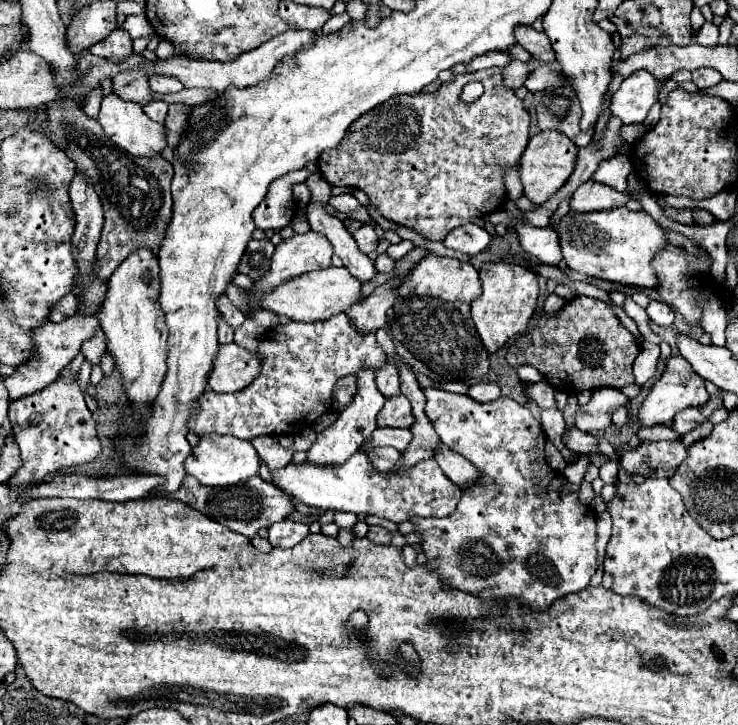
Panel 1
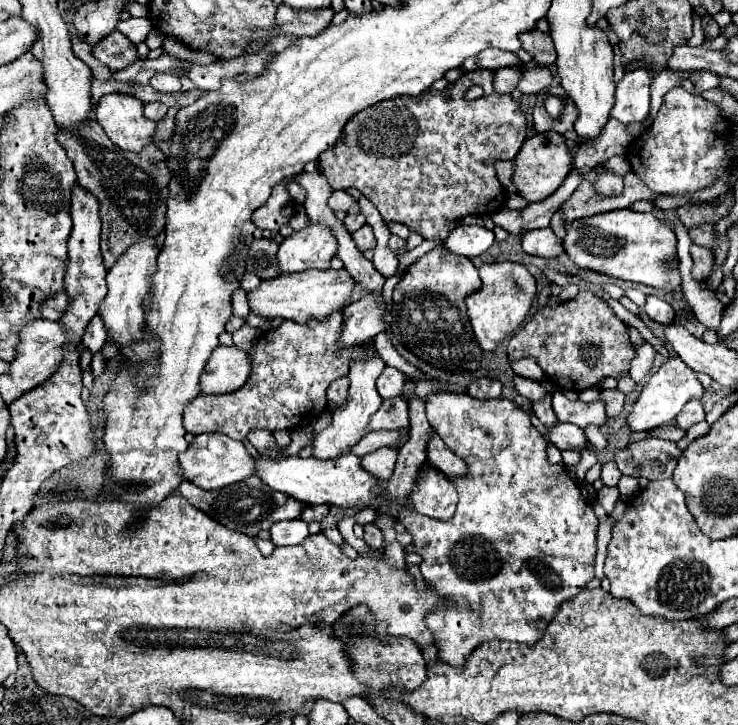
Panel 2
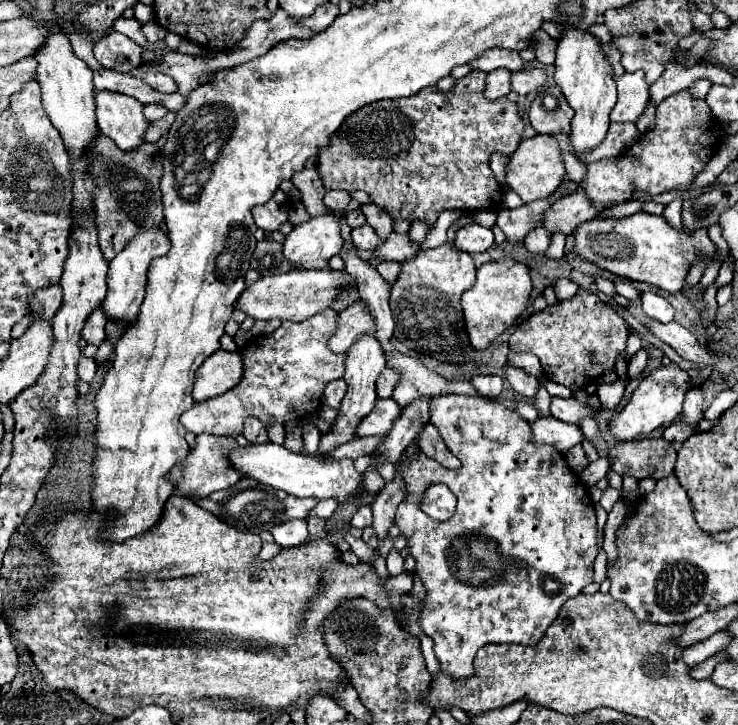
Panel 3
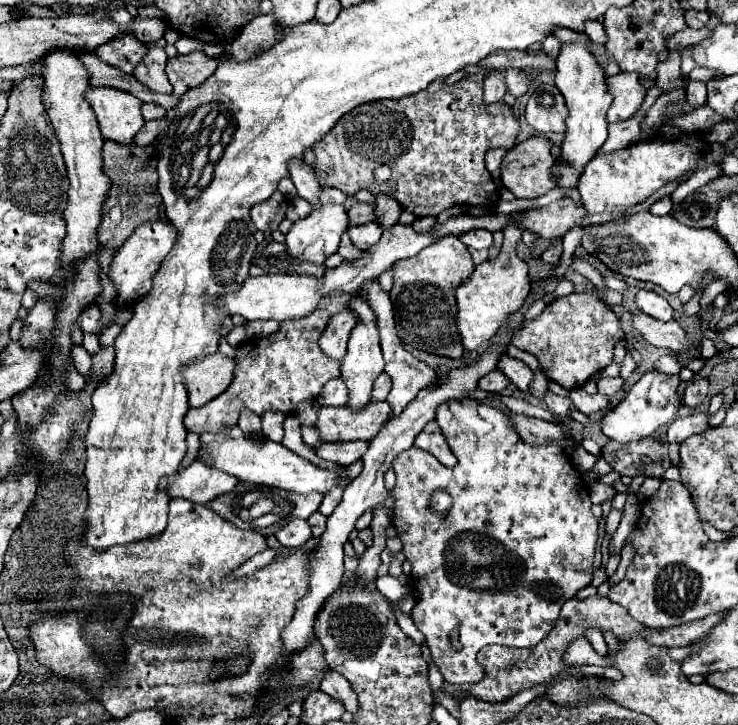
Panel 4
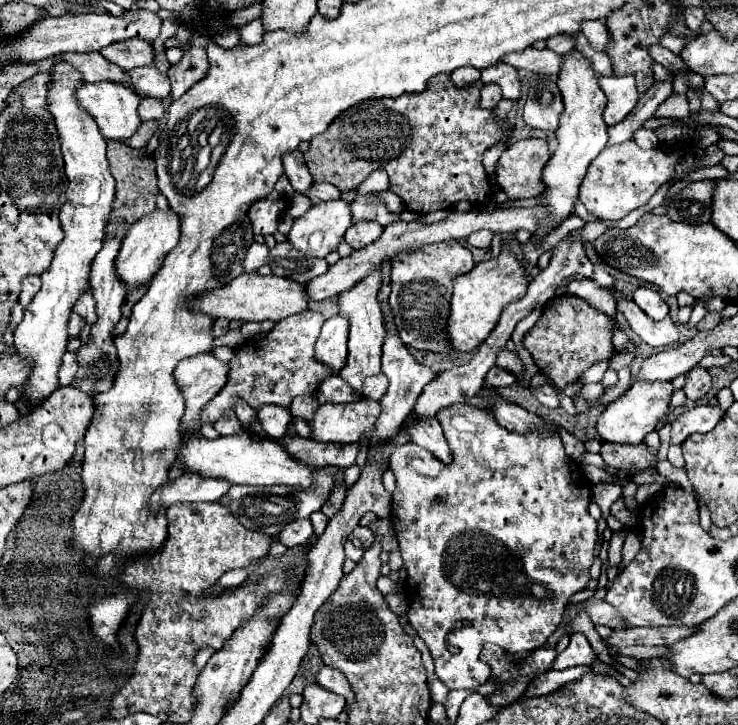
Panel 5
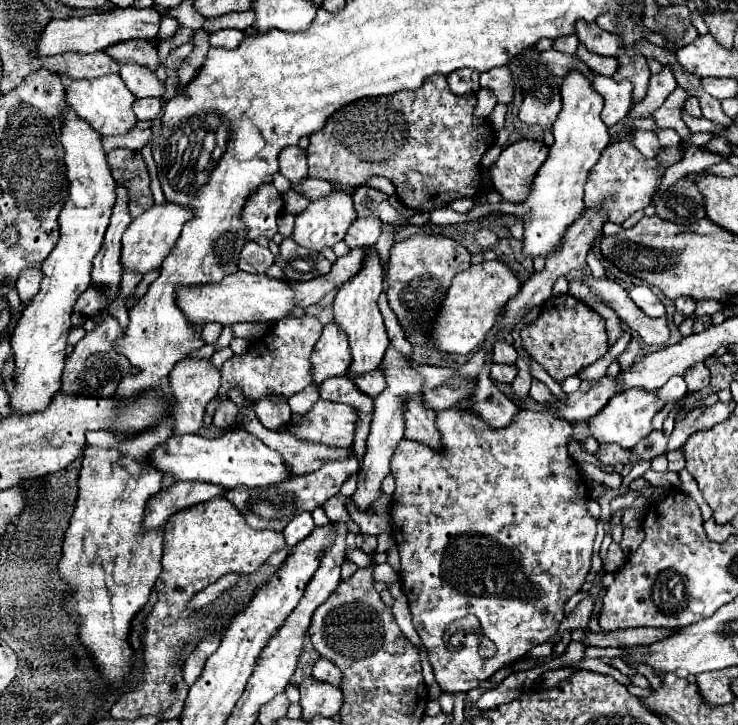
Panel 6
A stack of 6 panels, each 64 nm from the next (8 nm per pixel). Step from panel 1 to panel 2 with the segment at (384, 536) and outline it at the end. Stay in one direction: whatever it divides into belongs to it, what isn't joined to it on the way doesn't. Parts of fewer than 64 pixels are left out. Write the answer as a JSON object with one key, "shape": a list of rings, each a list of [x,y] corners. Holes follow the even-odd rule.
{"shape":[[[370,524],[370,528],[368,526],[364,526],[364,542],[370,542],[370,548],[382,548],[382,530],[376,526],[376,524]]]}

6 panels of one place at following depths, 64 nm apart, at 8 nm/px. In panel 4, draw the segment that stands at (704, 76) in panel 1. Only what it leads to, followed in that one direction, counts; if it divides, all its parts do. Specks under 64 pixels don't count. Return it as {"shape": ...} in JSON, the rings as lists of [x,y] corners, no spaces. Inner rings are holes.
{"shape":[[[690,82],[686,88],[686,100],[694,108],[704,106],[706,104],[706,84],[704,82]]]}

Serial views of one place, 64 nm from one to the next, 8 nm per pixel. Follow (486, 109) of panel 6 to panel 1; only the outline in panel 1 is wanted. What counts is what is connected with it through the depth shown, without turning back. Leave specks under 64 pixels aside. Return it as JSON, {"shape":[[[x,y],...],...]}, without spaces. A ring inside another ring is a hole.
{"shape":[[[512,60],[506,68],[504,68],[504,86],[516,90],[524,84],[524,80],[528,78],[530,74],[530,64],[526,62],[518,62],[518,60]]]}

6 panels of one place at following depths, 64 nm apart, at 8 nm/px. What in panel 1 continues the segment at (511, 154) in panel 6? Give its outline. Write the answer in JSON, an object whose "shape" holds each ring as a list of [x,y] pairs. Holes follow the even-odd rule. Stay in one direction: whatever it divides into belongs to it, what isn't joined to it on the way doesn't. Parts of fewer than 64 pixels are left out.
{"shape":[[[548,130],[548,132],[538,132],[536,136],[530,138],[524,154],[520,156],[520,164],[518,164],[518,172],[520,172],[520,182],[524,186],[524,196],[534,202],[534,204],[542,204],[546,202],[554,192],[558,192],[558,188],[568,180],[568,176],[574,170],[574,162],[576,162],[576,144],[570,142],[570,138],[566,138],[562,132],[558,130]]]}

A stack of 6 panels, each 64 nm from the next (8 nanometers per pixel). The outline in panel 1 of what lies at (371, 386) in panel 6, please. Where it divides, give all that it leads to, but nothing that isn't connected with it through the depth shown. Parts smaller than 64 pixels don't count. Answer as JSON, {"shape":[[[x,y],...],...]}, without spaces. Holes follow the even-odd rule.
{"shape":[[[384,364],[380,370],[376,370],[376,388],[384,398],[400,396],[400,372],[394,364]]]}

